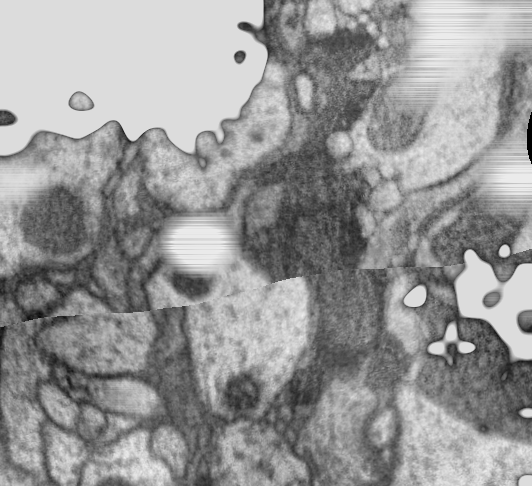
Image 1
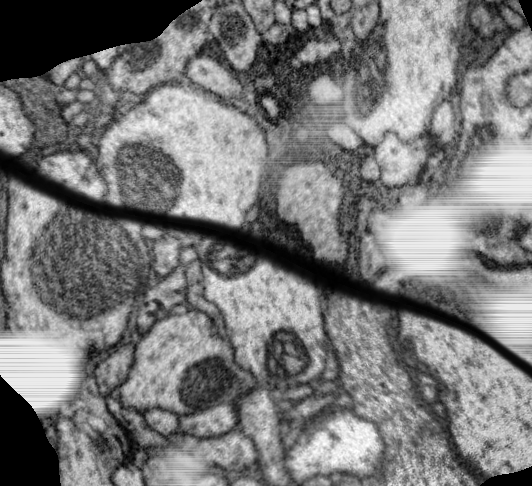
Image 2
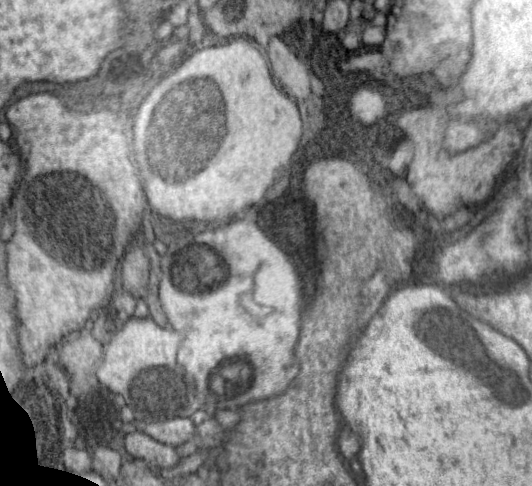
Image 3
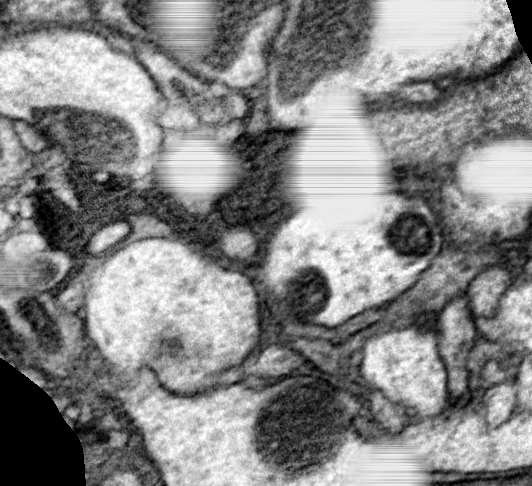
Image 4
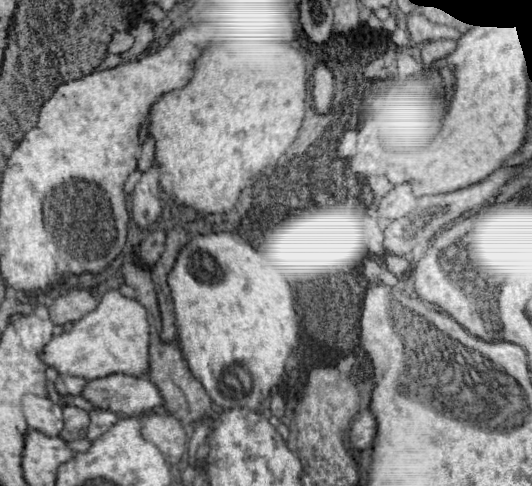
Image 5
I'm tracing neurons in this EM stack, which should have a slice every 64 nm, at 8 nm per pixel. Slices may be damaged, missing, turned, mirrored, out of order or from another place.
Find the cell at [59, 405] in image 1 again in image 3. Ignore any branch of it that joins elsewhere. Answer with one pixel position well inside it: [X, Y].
[77, 461]

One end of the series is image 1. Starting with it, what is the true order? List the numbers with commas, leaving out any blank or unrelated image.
1, 5, 4, 2, 3

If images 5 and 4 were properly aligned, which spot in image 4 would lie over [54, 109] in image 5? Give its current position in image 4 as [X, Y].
[195, 485]

